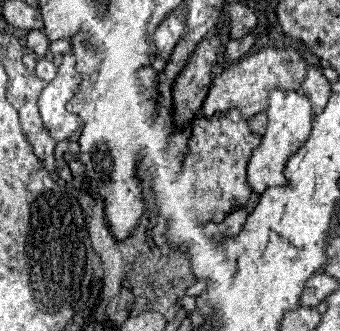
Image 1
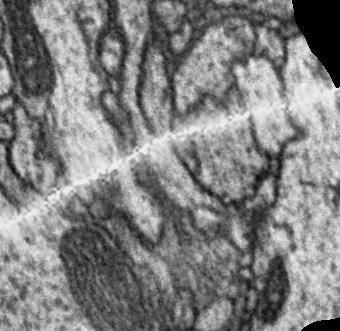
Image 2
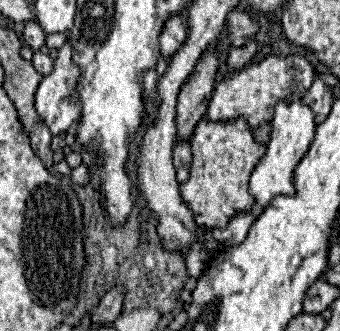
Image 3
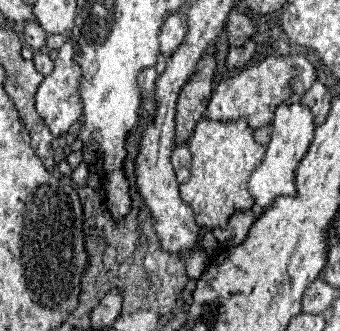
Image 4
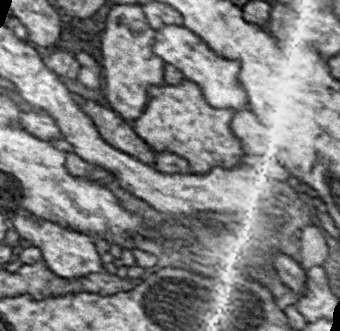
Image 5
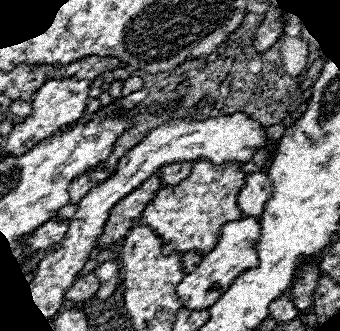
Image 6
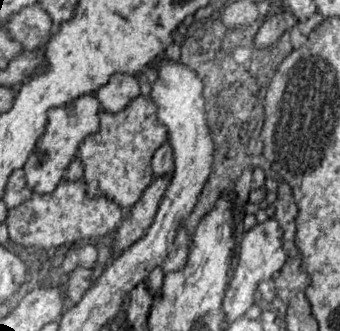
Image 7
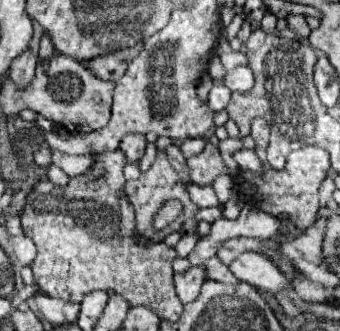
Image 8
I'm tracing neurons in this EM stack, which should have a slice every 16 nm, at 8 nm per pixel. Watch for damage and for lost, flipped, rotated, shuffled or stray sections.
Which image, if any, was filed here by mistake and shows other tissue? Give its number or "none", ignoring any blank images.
8

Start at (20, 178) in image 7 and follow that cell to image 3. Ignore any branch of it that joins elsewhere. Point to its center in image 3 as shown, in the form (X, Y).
(320, 98)

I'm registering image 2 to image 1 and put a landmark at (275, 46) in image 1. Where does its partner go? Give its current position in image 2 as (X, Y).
(214, 21)

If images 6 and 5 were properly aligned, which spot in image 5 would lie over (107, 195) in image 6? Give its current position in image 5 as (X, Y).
(102, 153)

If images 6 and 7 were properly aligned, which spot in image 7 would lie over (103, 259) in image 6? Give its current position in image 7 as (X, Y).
(100, 255)

